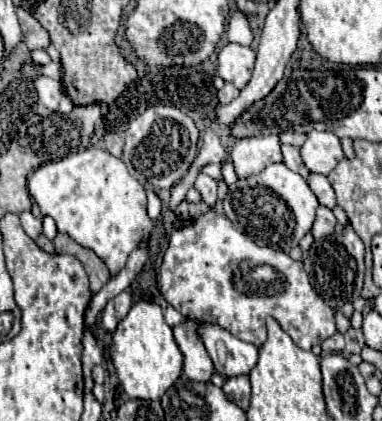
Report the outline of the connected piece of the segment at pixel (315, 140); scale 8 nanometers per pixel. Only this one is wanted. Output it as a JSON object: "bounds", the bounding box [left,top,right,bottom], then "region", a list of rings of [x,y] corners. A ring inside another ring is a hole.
{"bounds":[300,130,344,176],"region":[[[312,130],[300,152],[306,168],[310,172],[318,172],[324,176],[328,176],[336,168],[336,164],[344,158],[340,138],[332,132]]]}

